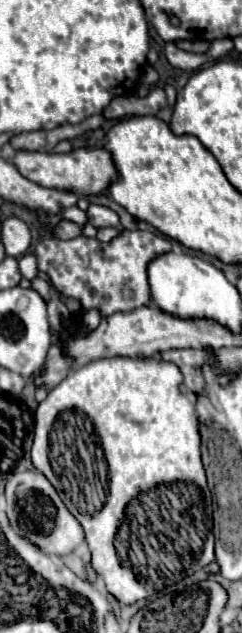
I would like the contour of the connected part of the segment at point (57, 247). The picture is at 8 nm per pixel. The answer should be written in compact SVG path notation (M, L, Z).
M123 229L109 243L99 243L89 237L75 237L71 241L55 239L47 235L37 243L35 257L39 271L45 271L51 279L51 285L65 297L73 297L81 303L83 311L97 309L101 317L109 317L119 311L133 311L137 307L151 303L147 265L171 251L171 243L165 237L159 237L151 231L127 231Z

